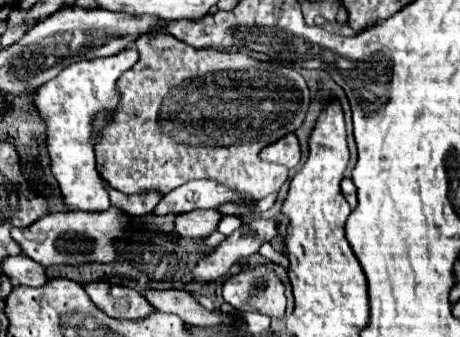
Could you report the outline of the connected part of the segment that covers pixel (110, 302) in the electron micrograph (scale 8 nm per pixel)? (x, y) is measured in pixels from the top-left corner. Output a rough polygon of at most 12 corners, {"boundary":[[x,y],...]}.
{"boundary":[[105,281],[83,287],[109,317],[139,321],[155,307],[135,289]]}

